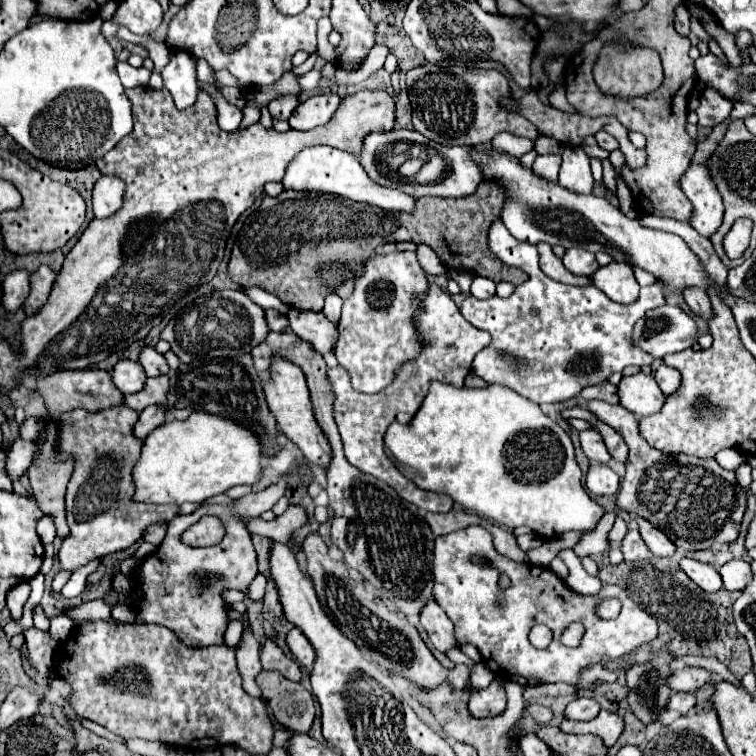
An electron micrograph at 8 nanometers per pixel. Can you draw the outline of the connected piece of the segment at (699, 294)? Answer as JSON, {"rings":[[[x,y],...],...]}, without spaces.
{"rings":[[[688,287],[688,289],[682,289],[684,293],[684,299],[686,303],[690,305],[692,313],[694,315],[700,315],[704,319],[710,319],[712,317],[712,311],[710,311],[710,299],[706,295],[704,289],[698,289],[698,287]]]}

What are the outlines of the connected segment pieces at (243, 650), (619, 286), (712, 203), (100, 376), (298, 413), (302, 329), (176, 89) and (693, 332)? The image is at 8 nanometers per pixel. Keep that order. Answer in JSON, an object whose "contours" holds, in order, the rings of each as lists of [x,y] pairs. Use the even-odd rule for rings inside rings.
{"contours":[[[[230,605],[226,609],[230,621],[242,621],[244,623],[244,633],[242,633],[242,643],[236,647],[236,661],[238,661],[238,671],[242,675],[242,681],[244,681],[244,691],[248,695],[252,695],[255,698],[261,698],[261,690],[256,687],[254,679],[256,675],[262,671],[262,665],[260,665],[260,643],[256,641],[254,633],[250,631],[250,623],[248,623],[248,617],[246,613],[238,613],[234,611]]],[[[610,263],[590,275],[592,285],[600,287],[612,301],[634,303],[638,299],[638,283],[628,263]]],[[[692,163],[688,171],[682,175],[680,185],[692,203],[692,215],[688,223],[702,237],[712,237],[722,225],[724,203],[720,199],[720,193],[716,191],[716,185],[712,183],[712,177],[708,175],[706,163],[702,165]]],[[[66,369],[66,371],[54,371],[50,375],[40,375],[36,377],[36,393],[44,399],[46,411],[50,415],[60,415],[76,407],[84,407],[84,409],[114,407],[114,405],[122,405],[122,397],[124,397],[112,383],[112,375],[102,369]]],[[[276,359],[276,363],[272,363],[272,367],[270,367],[270,373],[272,373],[274,383],[266,383],[264,393],[266,393],[268,407],[276,415],[280,429],[302,451],[304,459],[310,465],[318,465],[320,469],[328,469],[328,465],[332,461],[332,449],[330,449],[330,443],[328,443],[324,431],[320,429],[320,425],[314,419],[314,407],[310,401],[304,373],[298,367],[292,367],[292,363],[284,363],[284,359]]],[[[292,309],[288,313],[292,331],[314,345],[320,353],[332,353],[336,347],[336,325],[332,325],[322,313],[308,313],[308,311],[296,311]]],[[[170,49],[170,61],[160,71],[166,89],[172,93],[178,109],[186,109],[196,101],[198,79],[196,79],[196,57],[182,49]]],[[[662,305],[648,311],[634,327],[632,341],[662,359],[668,353],[678,353],[698,341],[698,325],[678,305]]]]}

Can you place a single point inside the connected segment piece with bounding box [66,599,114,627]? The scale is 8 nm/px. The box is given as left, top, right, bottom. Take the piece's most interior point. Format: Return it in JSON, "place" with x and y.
{"place":[99,608]}

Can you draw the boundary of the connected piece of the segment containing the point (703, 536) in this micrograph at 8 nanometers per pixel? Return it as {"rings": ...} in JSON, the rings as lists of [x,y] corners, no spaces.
{"rings":[[[594,401],[594,403],[582,403],[584,409],[592,411],[596,417],[600,417],[604,423],[614,427],[626,441],[630,453],[626,461],[626,475],[622,477],[622,487],[616,495],[616,507],[628,513],[638,513],[638,517],[644,517],[650,521],[656,529],[668,535],[668,539],[686,553],[694,553],[700,549],[708,549],[712,543],[732,543],[738,539],[740,533],[740,523],[746,511],[746,491],[740,487],[736,481],[734,471],[722,469],[716,459],[700,459],[694,455],[670,455],[670,469],[668,469],[668,453],[656,451],[648,443],[644,443],[644,437],[640,435],[638,429],[638,419],[632,415],[628,409],[622,405],[608,405],[604,401]]]}

